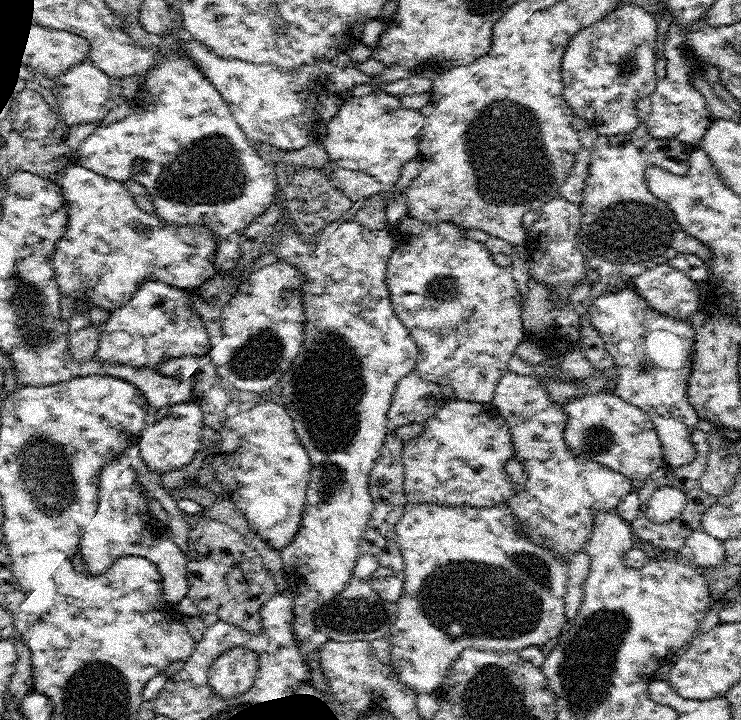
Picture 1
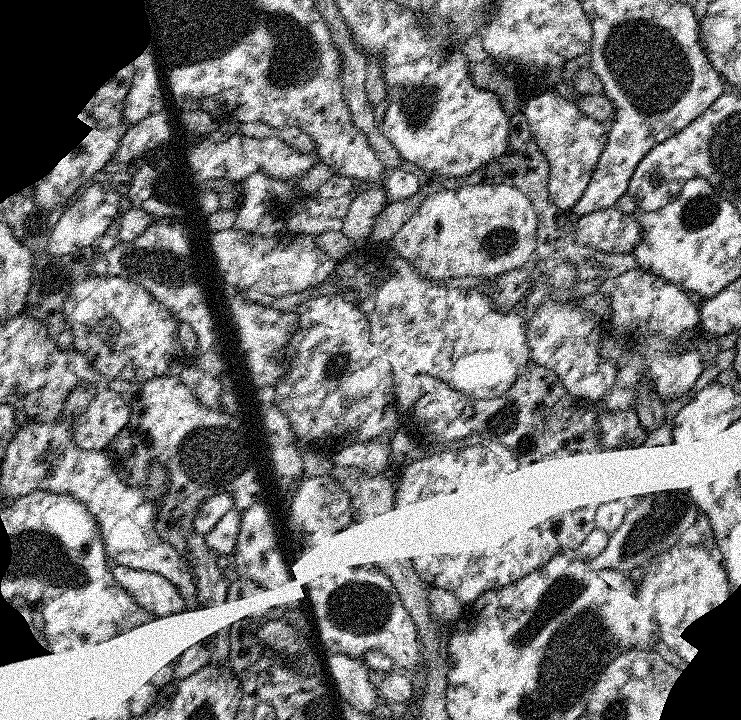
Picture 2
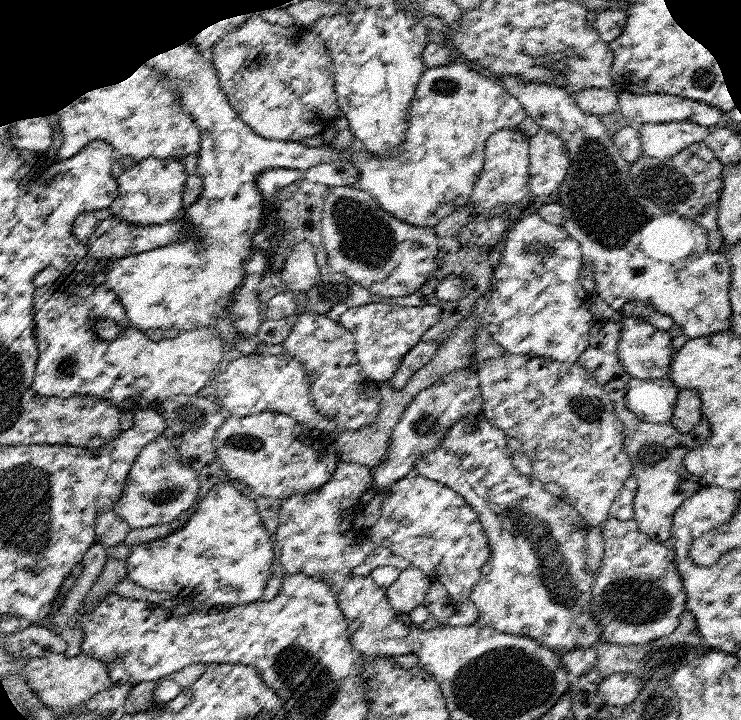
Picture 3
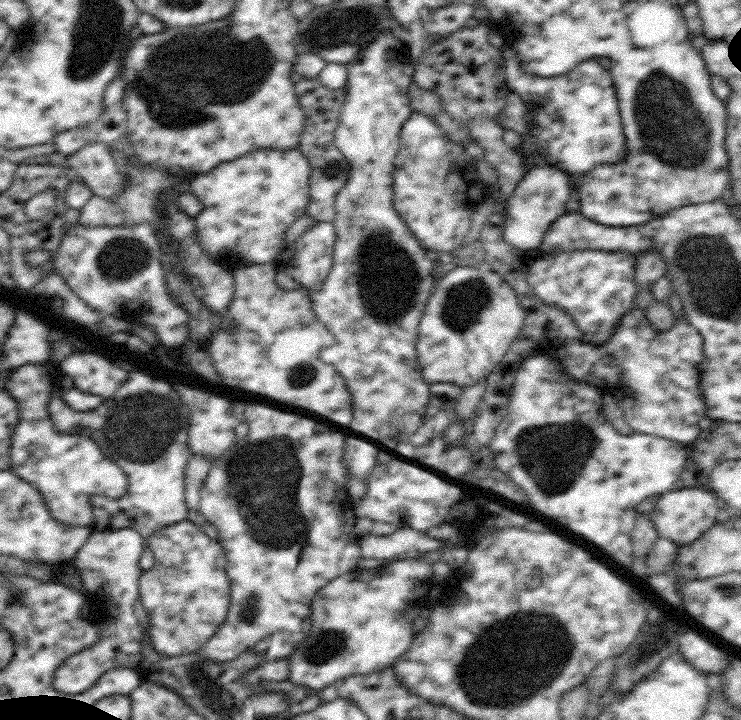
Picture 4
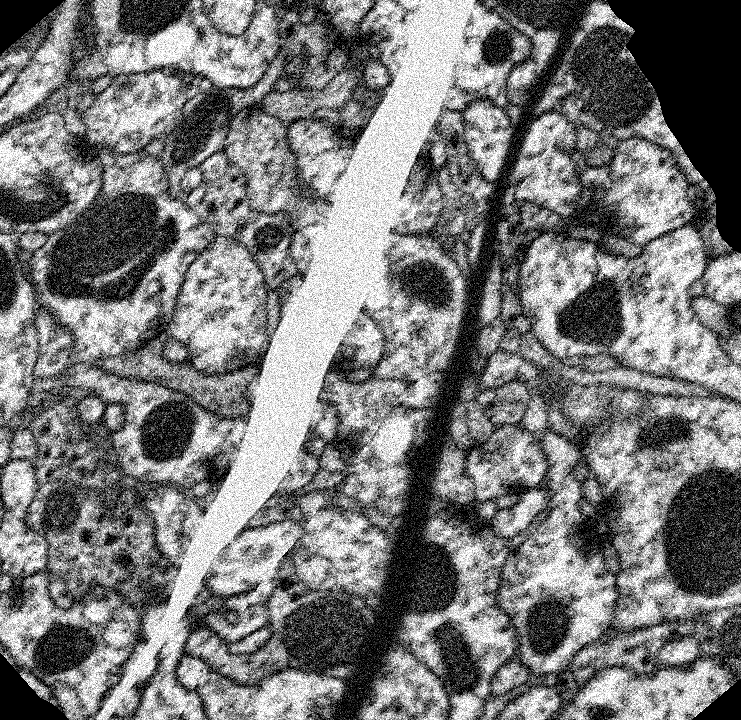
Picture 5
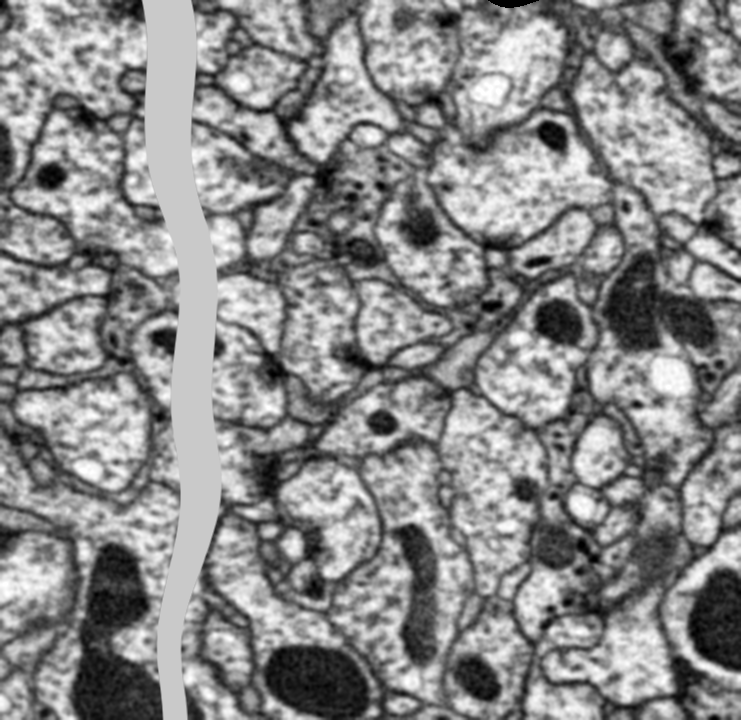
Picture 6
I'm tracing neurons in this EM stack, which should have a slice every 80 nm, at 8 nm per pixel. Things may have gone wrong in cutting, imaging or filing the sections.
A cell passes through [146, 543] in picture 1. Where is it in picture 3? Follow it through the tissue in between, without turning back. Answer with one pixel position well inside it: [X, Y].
[134, 373]

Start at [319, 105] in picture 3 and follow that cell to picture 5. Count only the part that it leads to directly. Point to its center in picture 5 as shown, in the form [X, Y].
[129, 113]

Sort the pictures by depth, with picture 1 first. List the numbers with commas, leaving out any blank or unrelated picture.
1, 4, 5, 2, 6, 3

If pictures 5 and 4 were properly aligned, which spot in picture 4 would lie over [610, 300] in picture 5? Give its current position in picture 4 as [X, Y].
[575, 453]

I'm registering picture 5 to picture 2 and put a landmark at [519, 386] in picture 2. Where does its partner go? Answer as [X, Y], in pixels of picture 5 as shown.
[303, 222]

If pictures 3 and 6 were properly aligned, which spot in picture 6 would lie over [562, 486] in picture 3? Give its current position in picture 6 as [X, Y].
[466, 539]

